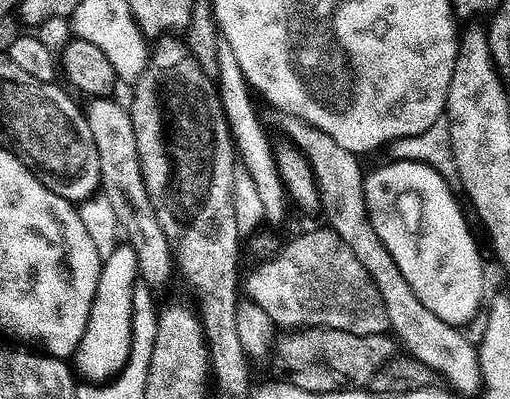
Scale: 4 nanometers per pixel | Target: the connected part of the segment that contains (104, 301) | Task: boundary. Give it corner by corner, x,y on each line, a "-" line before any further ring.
119,246
102,264
99,288
92,303
87,332
71,357
74,372
89,383
105,383
121,374
133,347
134,293
139,289
140,267
136,246

